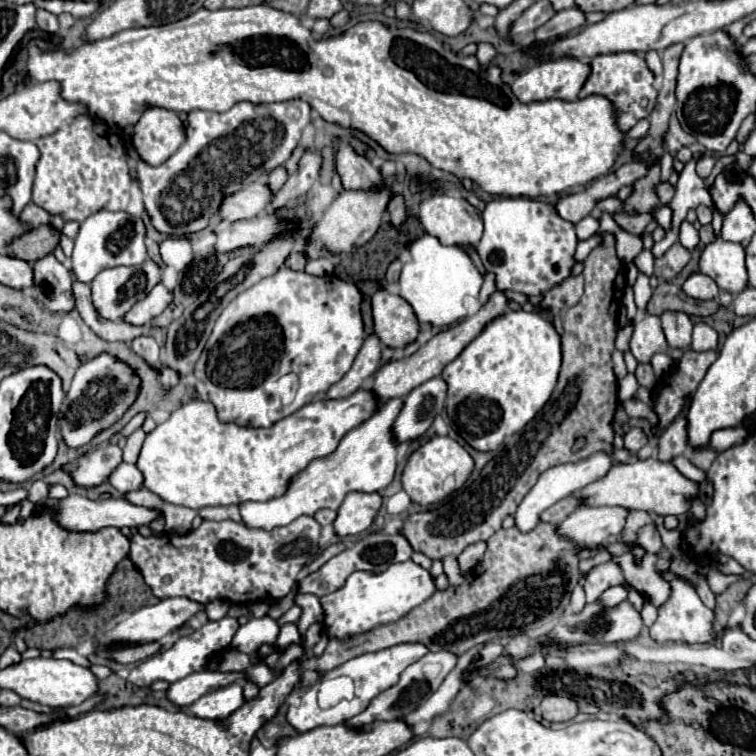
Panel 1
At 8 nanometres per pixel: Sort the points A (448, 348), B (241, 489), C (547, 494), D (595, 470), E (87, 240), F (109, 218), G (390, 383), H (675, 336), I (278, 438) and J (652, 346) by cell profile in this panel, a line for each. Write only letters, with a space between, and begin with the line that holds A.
A G
B I
C D
E F
H
J

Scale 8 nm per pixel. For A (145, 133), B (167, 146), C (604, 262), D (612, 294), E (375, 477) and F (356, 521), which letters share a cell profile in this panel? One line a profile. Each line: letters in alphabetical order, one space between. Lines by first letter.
A B
C D
E
F

